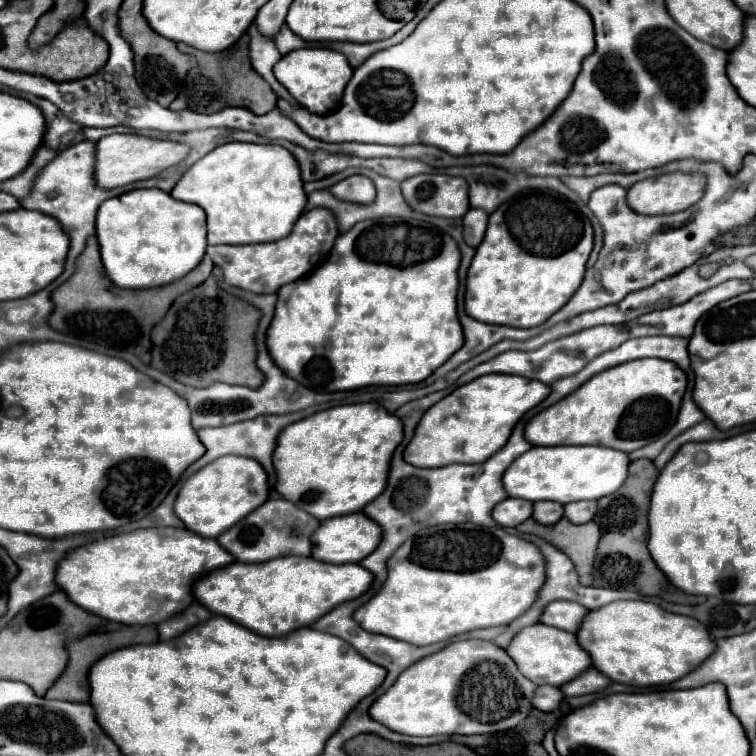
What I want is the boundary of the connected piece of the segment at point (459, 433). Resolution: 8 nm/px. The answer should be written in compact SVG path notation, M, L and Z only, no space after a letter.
M483 375L471 383L457 387L451 395L435 403L419 421L415 437L407 445L403 457L419 467L443 467L451 463L477 465L497 453L511 437L515 423L539 405L551 393L549 385L527 381L519 375Z

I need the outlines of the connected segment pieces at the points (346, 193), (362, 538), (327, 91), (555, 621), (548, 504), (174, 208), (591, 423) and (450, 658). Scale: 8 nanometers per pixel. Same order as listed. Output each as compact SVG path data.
M363 175L347 177L339 183L335 183L333 187L329 187L329 191L339 201L351 201L351 203L359 203L359 205L369 205L371 201L375 201L375 185L371 183L371 179L367 179Z
M351 513L343 517L331 517L321 523L319 531L315 533L315 547L313 547L313 557L325 563L359 563L363 557L371 555L375 551L375 545L381 541L383 529L375 525L365 513Z
M297 49L281 57L281 61L273 67L277 81L295 97L295 101L315 115L329 115L341 107L343 91L353 75L347 59L329 49Z
M553 601L545 607L545 611L541 615L541 623L575 633L575 631L579 631L587 613L589 613L589 609L585 609L583 605L579 605L575 601Z
M537 501L533 505L533 519L541 525L555 525L563 517L563 505L555 501Z
M137 189L103 201L97 213L97 241L107 277L123 289L151 289L181 279L205 255L205 211L173 199L161 189Z
M644 358L591 377L579 391L537 413L525 429L531 445L605 445L631 453L659 439L677 421L687 375L673 361Z
M467 639L449 643L439 653L433 653L399 675L395 685L381 695L369 709L369 715L389 727L391 731L415 737L431 737L431 735L481 735L481 733L499 733L517 727L523 723L533 711L531 697L535 695L537 685L527 681L523 673L519 673L515 661L511 661L509 653L491 641Z

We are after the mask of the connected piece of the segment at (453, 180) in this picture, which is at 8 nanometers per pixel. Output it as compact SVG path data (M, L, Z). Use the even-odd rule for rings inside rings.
M415 175L401 183L401 191L407 205L423 215L461 219L469 209L469 187L463 177Z

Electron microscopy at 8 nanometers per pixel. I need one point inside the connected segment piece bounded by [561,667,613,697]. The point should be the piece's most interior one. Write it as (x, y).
(591, 682)

